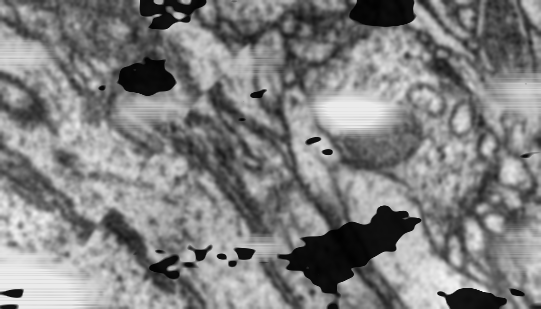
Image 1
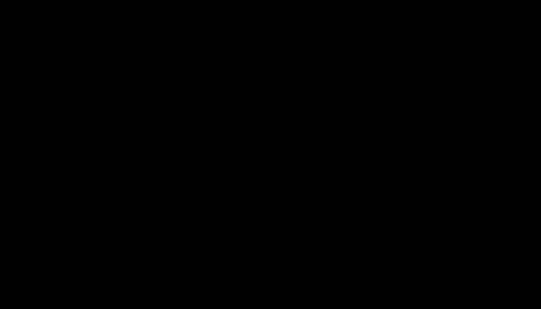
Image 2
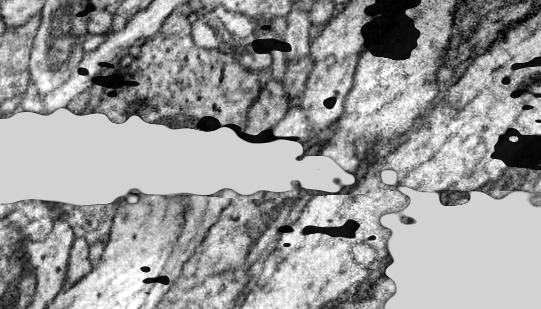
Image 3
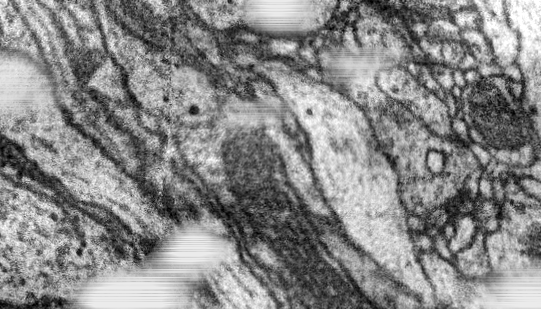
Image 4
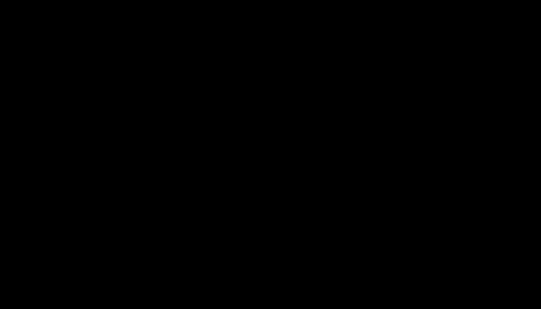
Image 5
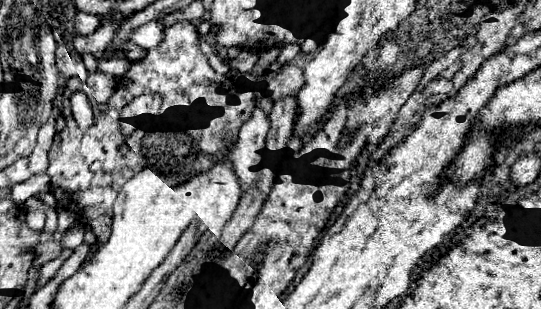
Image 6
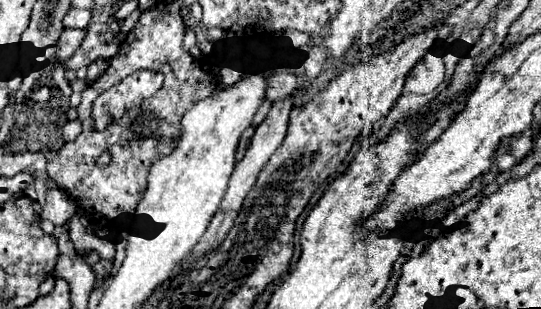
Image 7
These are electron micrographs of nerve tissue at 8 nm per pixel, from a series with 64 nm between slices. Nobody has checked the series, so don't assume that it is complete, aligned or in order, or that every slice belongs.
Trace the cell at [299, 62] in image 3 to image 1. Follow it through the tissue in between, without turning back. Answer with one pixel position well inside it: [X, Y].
[270, 83]

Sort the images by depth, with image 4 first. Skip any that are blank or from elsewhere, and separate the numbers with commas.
4, 7, 6, 1, 3

